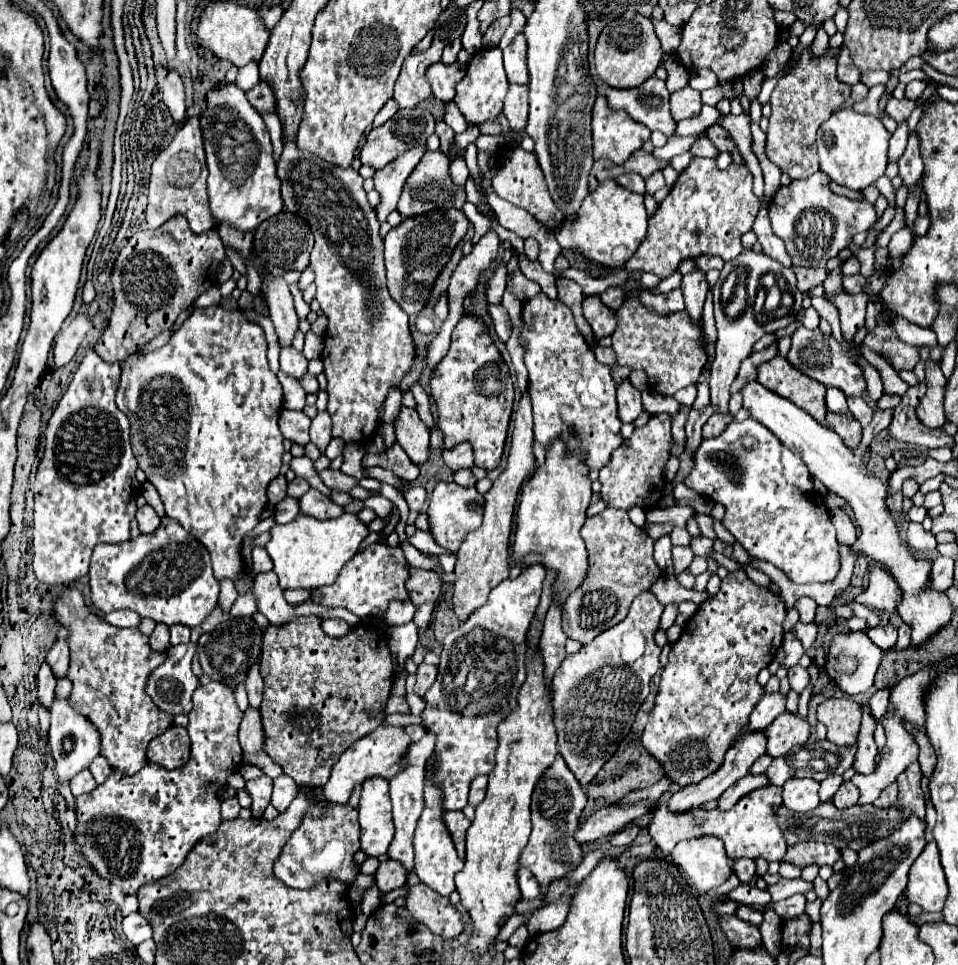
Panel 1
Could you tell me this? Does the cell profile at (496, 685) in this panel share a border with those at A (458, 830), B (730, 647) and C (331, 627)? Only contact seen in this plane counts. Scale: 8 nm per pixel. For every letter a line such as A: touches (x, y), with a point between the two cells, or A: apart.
A: touches (453, 810)
B: apart
C: apart

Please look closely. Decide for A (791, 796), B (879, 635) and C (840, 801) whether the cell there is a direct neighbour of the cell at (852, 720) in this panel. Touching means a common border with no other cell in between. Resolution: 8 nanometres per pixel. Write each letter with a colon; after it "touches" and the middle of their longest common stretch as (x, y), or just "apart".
A: apart
B: apart
C: apart

